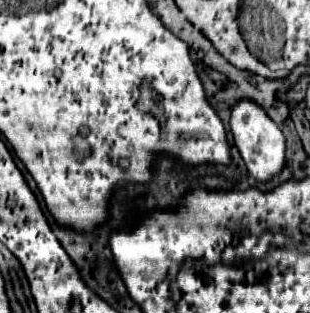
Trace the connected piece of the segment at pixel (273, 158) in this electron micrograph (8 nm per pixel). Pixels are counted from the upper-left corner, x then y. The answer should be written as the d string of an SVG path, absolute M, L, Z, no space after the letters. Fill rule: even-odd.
M239 99L231 107L231 121L229 123L231 123L231 133L235 137L235 145L243 157L249 173L257 181L267 181L283 169L283 165L285 165L285 137L259 103L255 103L253 99Z

